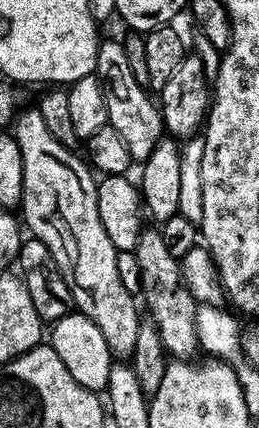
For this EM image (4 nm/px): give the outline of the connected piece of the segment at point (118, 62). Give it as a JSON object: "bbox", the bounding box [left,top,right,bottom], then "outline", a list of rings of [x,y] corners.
{"bbox":[94,41,166,163],"outline":[[[101,41],[96,53],[94,73],[99,78],[106,96],[108,125],[116,129],[118,136],[122,136],[122,140],[126,140],[126,148],[130,148],[133,163],[144,163],[152,149],[165,137],[166,131],[157,103],[153,99],[152,102],[148,99],[149,91],[140,86],[138,80],[134,80],[133,73],[130,72],[123,41]]]}

